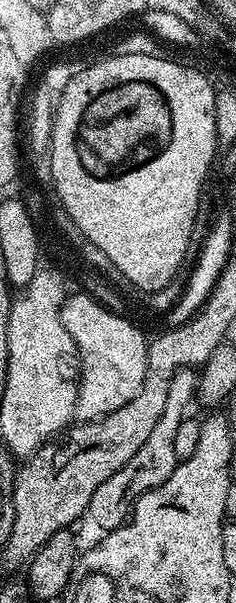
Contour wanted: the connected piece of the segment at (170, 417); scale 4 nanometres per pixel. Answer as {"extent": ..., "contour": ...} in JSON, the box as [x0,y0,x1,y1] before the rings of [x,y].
{"extent":[87,400,184,532],"contour":[[[168,400],[165,404],[165,412],[161,412],[161,420],[157,420],[153,432],[149,432],[149,437],[145,439],[145,444],[141,444],[141,448],[133,452],[129,464],[113,472],[113,476],[109,476],[109,480],[105,480],[105,484],[101,484],[97,492],[93,492],[93,500],[87,506],[87,514],[101,529],[108,530],[107,532],[118,530],[130,519],[135,501],[142,494],[169,480],[169,476],[181,461],[177,452],[173,452],[173,439],[177,436],[177,424],[181,424],[184,416],[184,410],[175,407],[174,401]]]}

